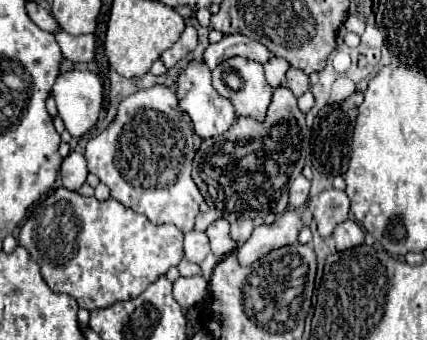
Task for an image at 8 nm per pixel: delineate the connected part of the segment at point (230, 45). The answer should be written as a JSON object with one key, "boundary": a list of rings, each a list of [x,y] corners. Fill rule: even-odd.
{"boundary":[[[229,34],[229,36],[223,36],[221,42],[209,44],[203,54],[203,60],[213,70],[219,62],[223,62],[231,56],[245,56],[245,58],[261,62],[261,64],[267,64],[273,58],[273,54],[269,52],[267,46],[247,38],[243,34]]]}

